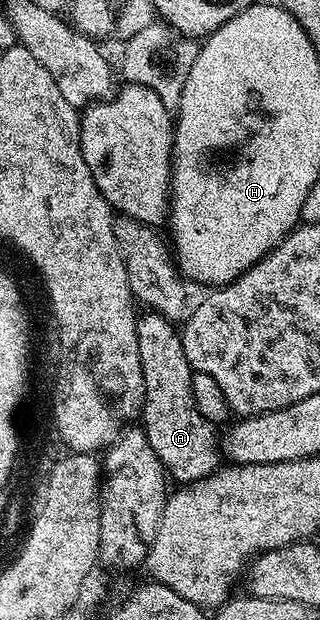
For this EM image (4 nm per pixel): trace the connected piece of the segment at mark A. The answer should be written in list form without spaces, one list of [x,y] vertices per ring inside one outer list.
[[[143,312],[136,323],[140,367],[144,375],[141,428],[146,430],[152,451],[156,451],[162,468],[173,480],[175,477],[178,483],[198,481],[219,468],[220,437],[215,426],[196,411],[196,403],[192,399],[194,373],[184,355],[182,334],[173,322],[159,313]]]

